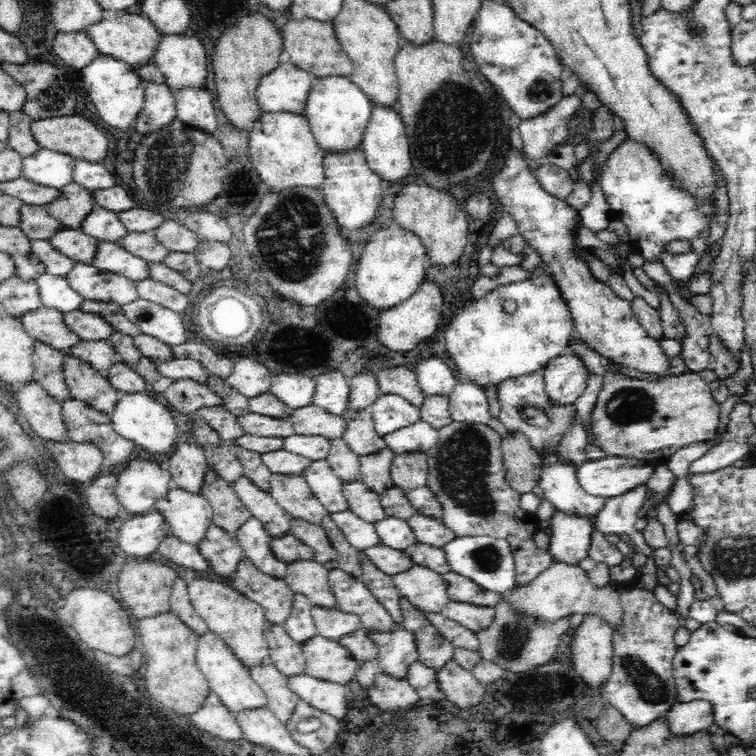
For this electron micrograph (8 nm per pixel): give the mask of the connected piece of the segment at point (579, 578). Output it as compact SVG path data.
M556 560L528 584L517 585L511 591L501 593L501 598L512 605L515 612L536 620L554 622L572 614L598 614L614 629L622 621L622 610L618 599L607 593L607 590L592 586L586 571L579 564L566 564Z

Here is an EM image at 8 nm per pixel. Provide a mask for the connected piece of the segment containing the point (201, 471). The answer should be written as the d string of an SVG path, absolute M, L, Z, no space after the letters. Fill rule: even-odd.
M184 442L182 446L176 446L176 452L170 456L166 463L169 472L172 472L171 488L182 488L186 492L200 493L206 478L206 470L209 469L205 458L205 451L196 446Z

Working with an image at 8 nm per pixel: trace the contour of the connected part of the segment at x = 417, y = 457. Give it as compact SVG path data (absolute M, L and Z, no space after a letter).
M416 450L416 452L394 455L391 466L391 479L394 487L404 491L422 488L427 484L428 473L426 452Z

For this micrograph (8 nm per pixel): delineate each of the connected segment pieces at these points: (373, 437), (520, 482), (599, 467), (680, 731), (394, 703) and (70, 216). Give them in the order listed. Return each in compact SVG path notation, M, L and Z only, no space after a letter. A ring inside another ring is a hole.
M370 409L346 411L341 417L346 424L342 438L354 454L368 456L387 447L384 438L374 431L374 419Z
M508 433L501 441L505 479L518 494L531 492L539 484L542 458L522 433Z
M607 456L595 461L586 460L577 467L576 474L587 493L610 500L640 487L652 476L655 468L656 464L646 459Z
M707 700L678 702L667 712L665 720L674 736L690 736L712 724L713 706Z
M379 672L372 686L368 687L370 702L384 710L396 712L398 708L410 708L418 702L418 693L410 686L406 678L392 678Z
M74 181L58 190L60 197L43 207L63 224L64 229L80 229L82 220L94 208L93 192Z

